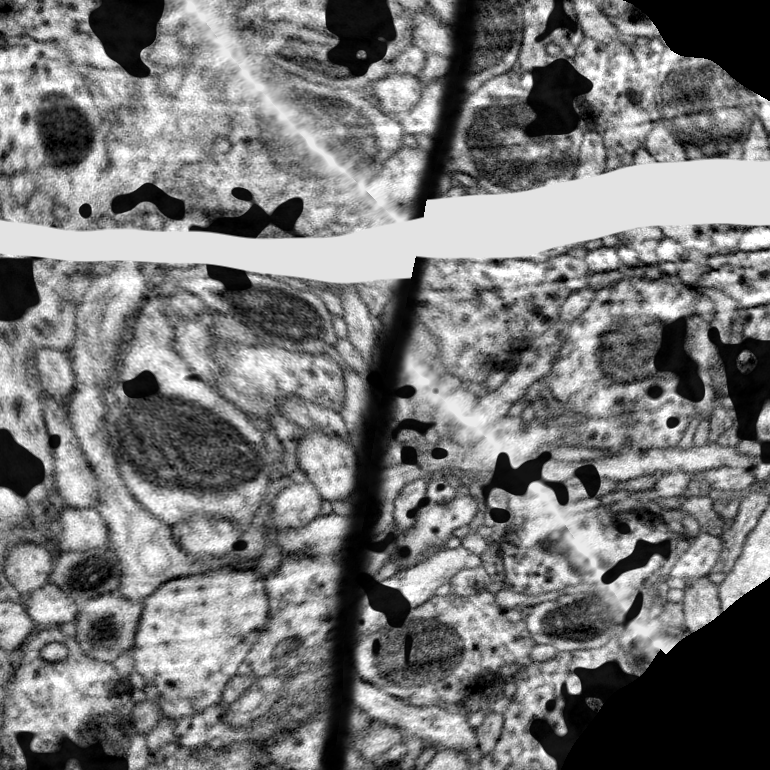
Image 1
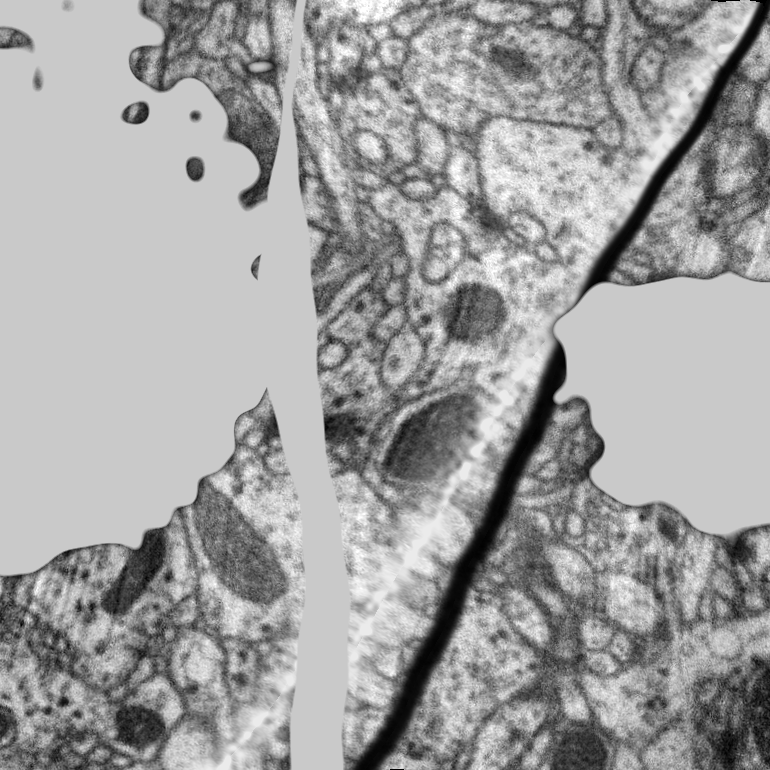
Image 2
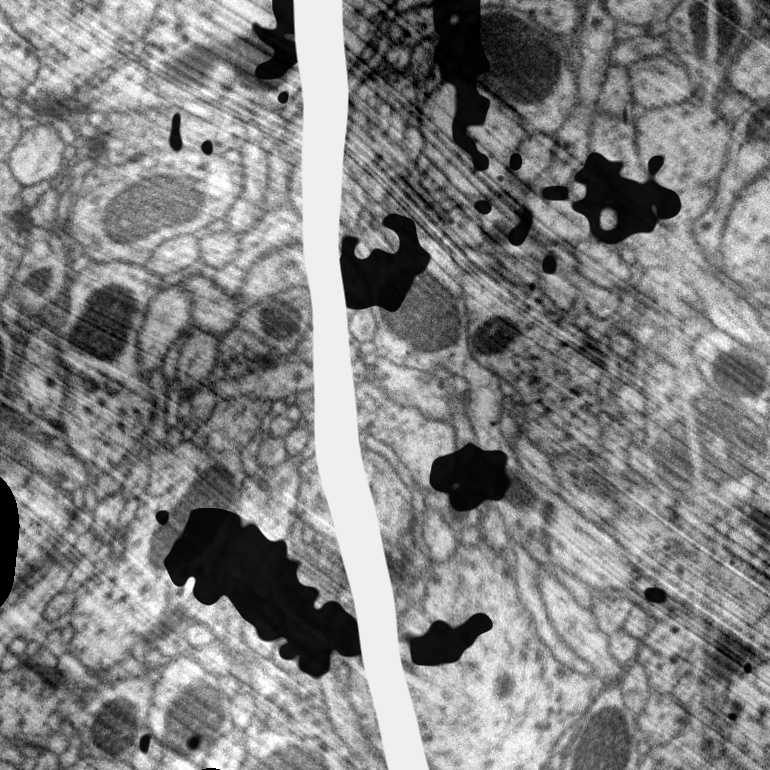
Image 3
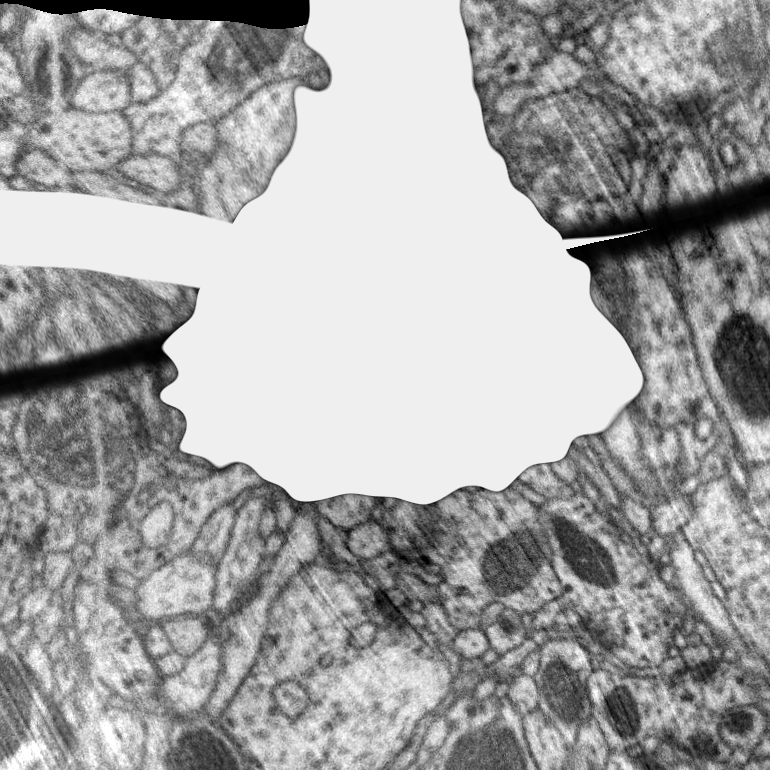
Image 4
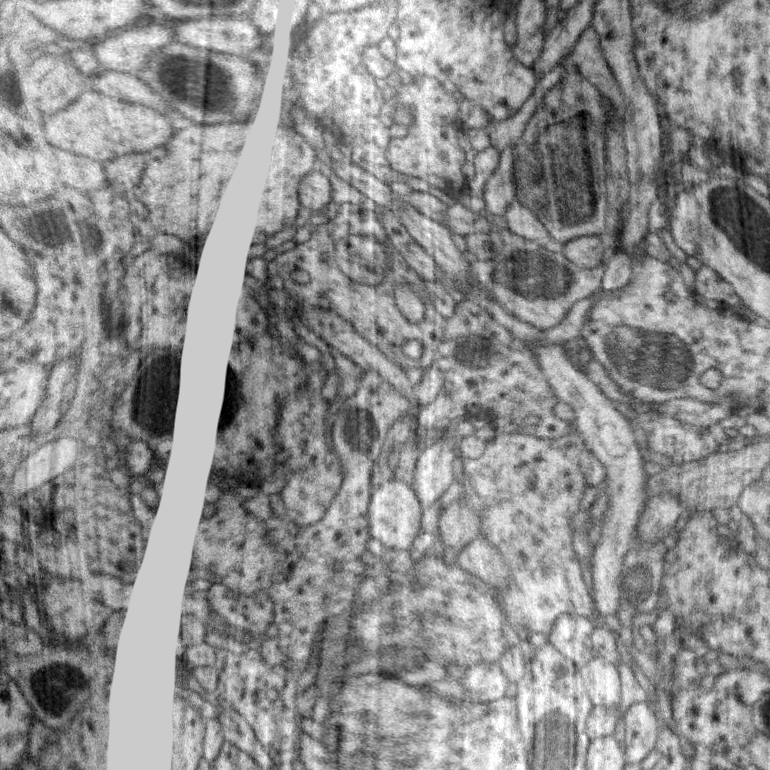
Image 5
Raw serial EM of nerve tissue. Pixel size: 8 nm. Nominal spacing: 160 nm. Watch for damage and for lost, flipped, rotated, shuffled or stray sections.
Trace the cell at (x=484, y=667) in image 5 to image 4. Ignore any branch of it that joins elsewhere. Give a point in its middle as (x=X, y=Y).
(x=472, y=643)

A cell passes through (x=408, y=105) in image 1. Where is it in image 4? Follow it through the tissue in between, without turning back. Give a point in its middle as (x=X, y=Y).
(x=187, y=636)

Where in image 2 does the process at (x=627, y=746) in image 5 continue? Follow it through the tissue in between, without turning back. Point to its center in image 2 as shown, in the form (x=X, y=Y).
(x=49, y=707)

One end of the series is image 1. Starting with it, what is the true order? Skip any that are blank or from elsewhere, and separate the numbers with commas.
1, 3, 4, 2, 5

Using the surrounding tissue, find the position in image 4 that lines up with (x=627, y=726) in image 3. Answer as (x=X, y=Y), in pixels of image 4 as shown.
(x=173, y=745)

